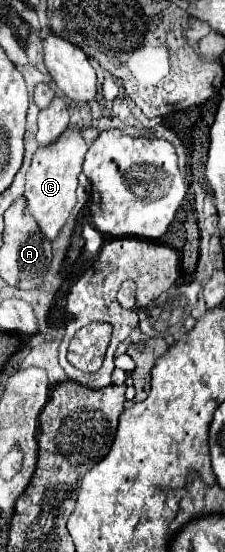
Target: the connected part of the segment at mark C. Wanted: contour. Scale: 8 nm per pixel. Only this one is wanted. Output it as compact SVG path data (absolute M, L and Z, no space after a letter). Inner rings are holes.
M66 130L52 146L38 148L26 176L26 192L24 198L28 202L28 210L32 218L38 222L40 232L54 240L60 234L60 228L66 224L74 204L76 204L76 188L78 188L78 174L82 172L84 156L86 156L86 142L80 130Z

